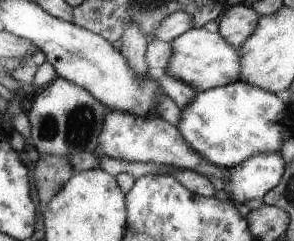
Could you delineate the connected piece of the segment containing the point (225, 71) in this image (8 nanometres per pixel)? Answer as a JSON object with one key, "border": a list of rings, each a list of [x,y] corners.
{"border":[[[188,28],[169,41],[171,56],[167,66],[163,67],[166,75],[186,82],[197,92],[237,82],[241,79],[241,55],[238,47],[230,45],[218,32],[208,32],[204,28]]]}

